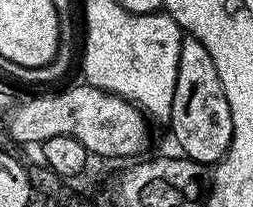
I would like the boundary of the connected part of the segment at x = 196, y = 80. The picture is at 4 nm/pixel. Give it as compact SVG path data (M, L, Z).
M185 36L181 45L176 89L168 124L177 145L181 148L179 150L203 167L210 167L221 161L230 148L232 115L212 55L196 38Z

